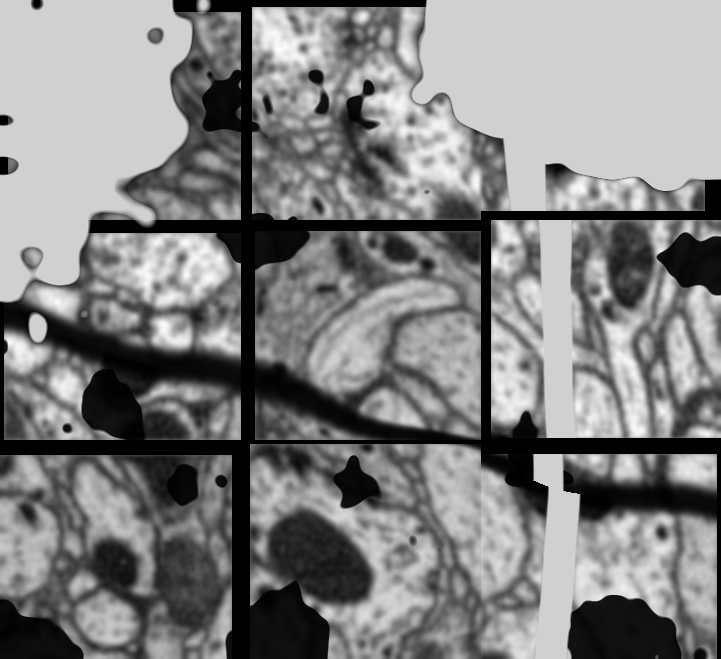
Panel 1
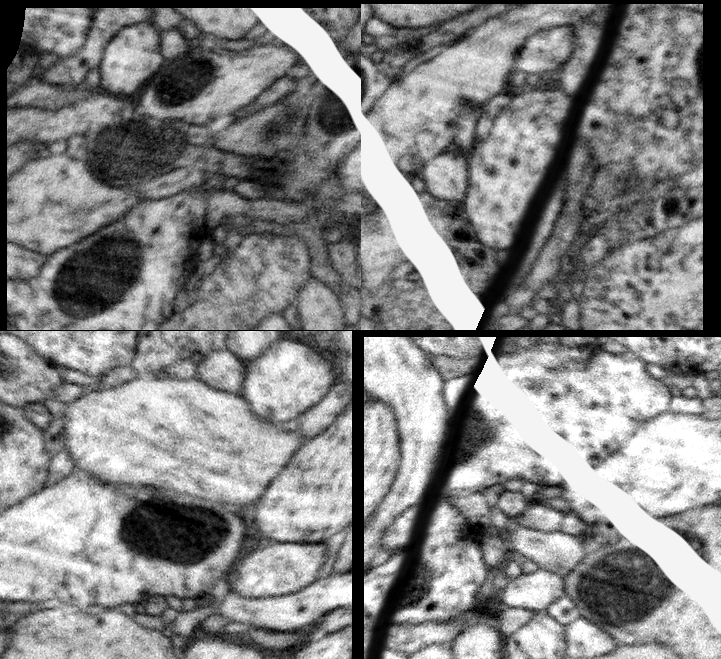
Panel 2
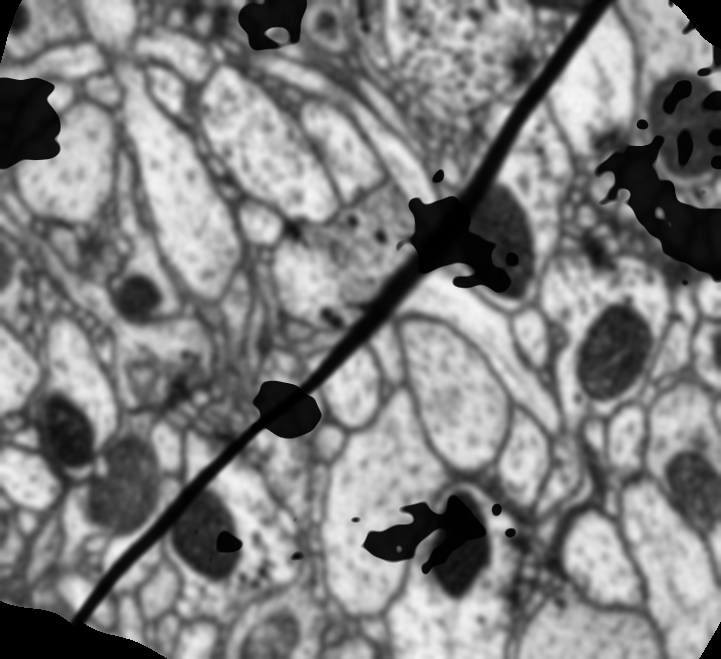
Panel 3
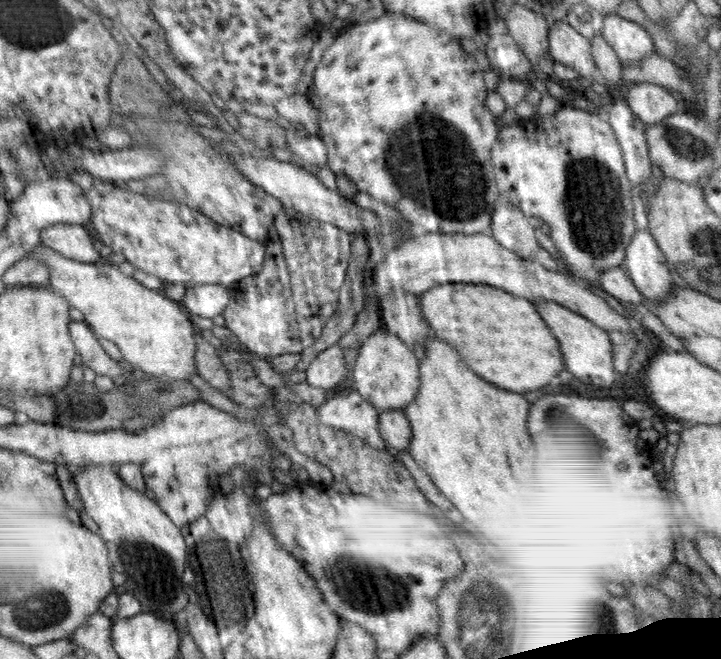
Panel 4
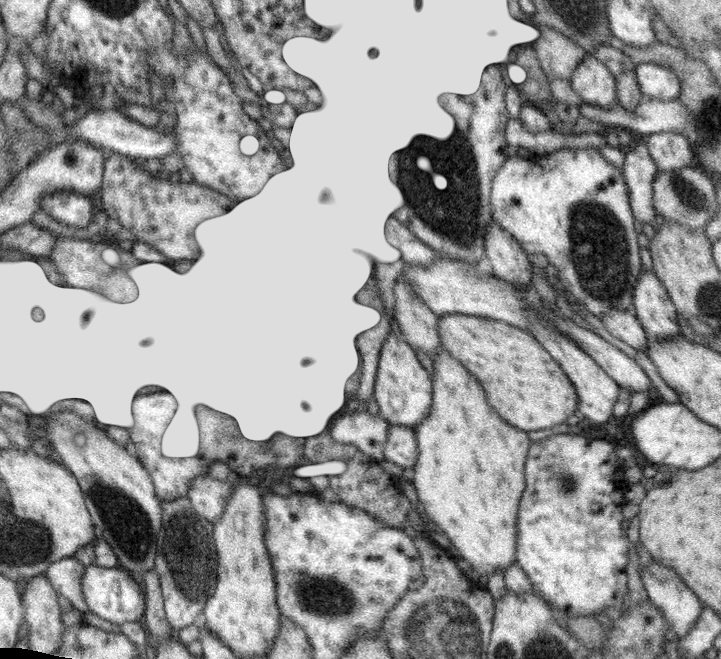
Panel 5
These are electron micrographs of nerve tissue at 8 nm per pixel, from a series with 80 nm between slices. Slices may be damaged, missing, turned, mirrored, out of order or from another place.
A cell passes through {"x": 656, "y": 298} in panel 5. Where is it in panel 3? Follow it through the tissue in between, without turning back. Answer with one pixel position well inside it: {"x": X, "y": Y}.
{"x": 626, "y": 432}

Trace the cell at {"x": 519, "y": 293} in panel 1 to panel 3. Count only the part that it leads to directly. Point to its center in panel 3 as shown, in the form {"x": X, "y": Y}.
{"x": 529, "y": 328}

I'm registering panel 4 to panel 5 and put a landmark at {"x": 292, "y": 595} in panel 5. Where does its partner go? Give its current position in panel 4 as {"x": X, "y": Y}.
{"x": 342, "y": 591}

